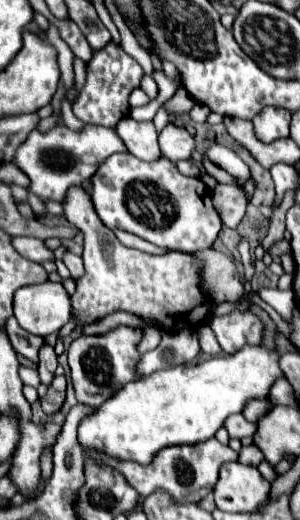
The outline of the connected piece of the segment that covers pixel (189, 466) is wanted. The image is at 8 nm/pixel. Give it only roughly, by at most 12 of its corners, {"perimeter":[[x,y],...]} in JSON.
{"perimeter":[[216,438],[168,446],[142,466],[88,450],[148,498],[178,504],[212,492],[218,468],[238,458]]}

